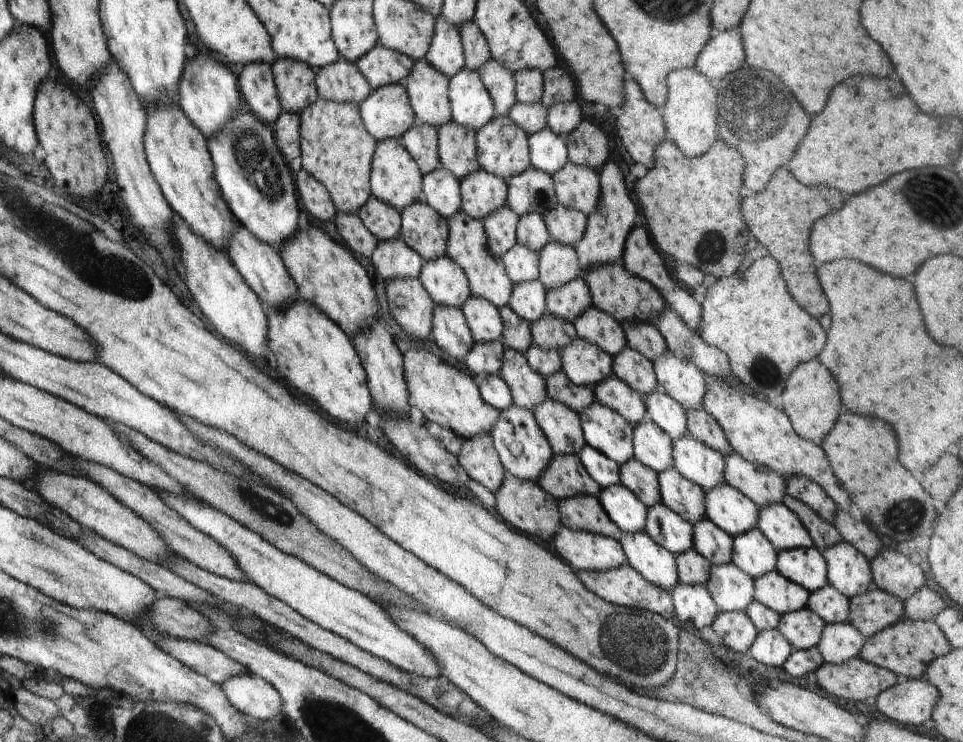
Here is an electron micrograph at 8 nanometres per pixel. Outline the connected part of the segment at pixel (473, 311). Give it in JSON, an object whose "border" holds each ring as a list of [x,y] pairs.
{"border":[[[471,294],[461,309],[474,343],[502,340],[503,322],[497,306]]]}

